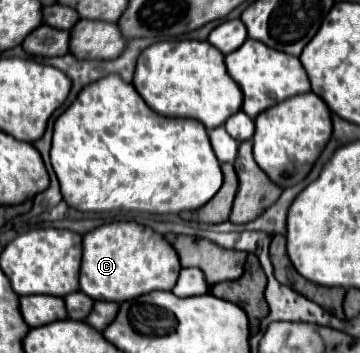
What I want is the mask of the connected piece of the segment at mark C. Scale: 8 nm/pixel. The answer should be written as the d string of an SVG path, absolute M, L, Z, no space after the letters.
M134 221L108 223L84 235L80 291L96 301L124 303L156 289L170 291L180 269L178 253L160 233Z

